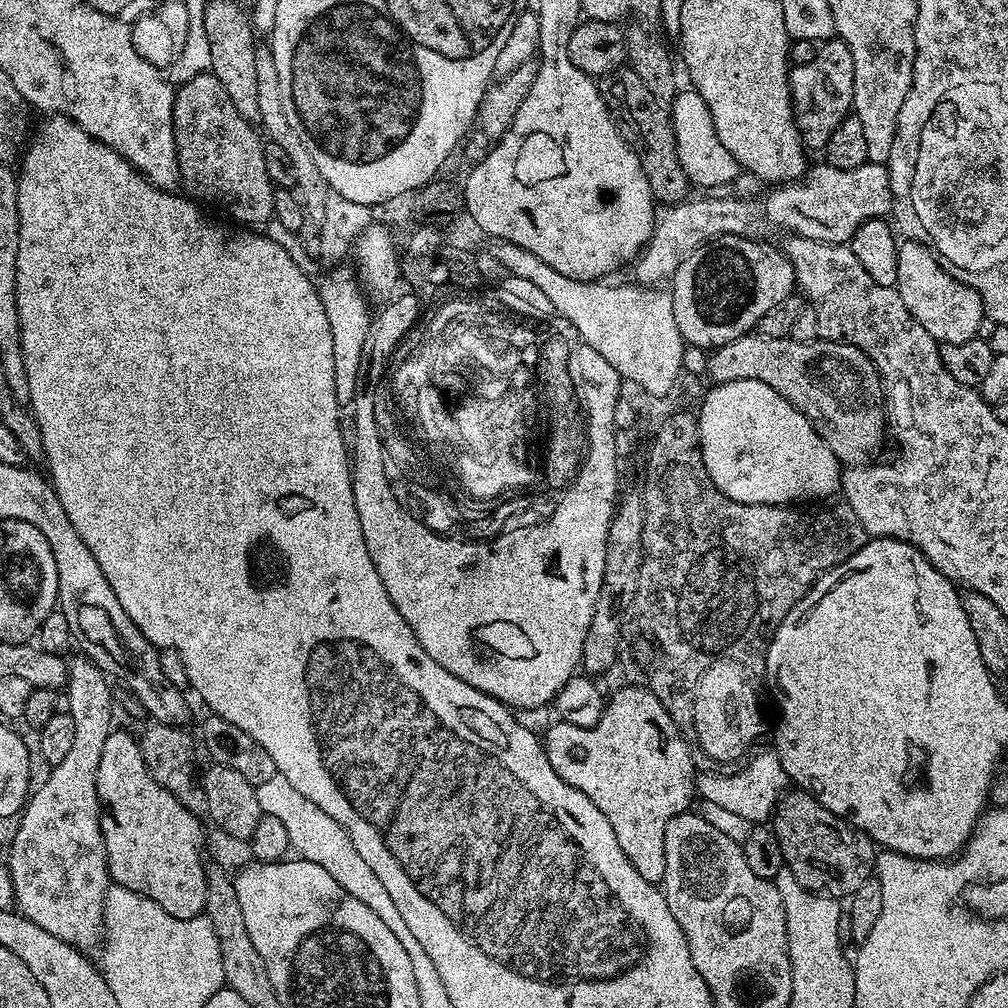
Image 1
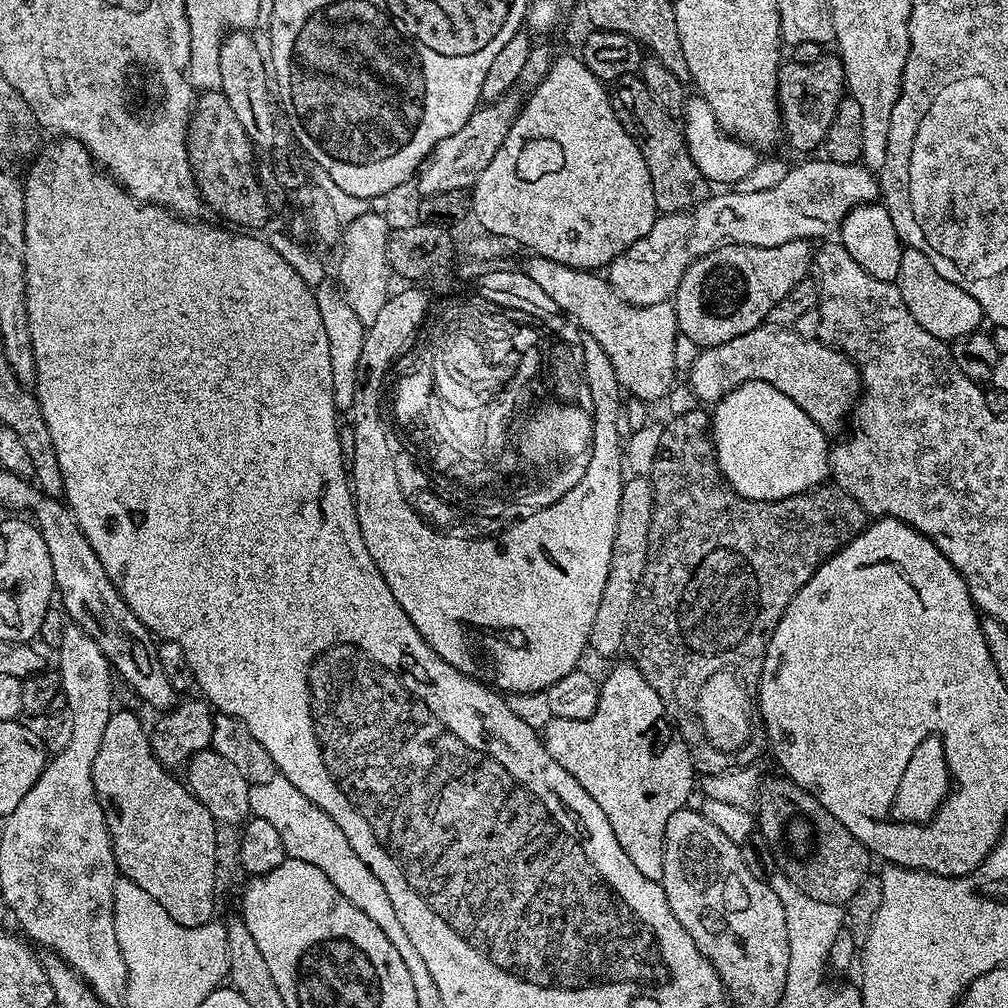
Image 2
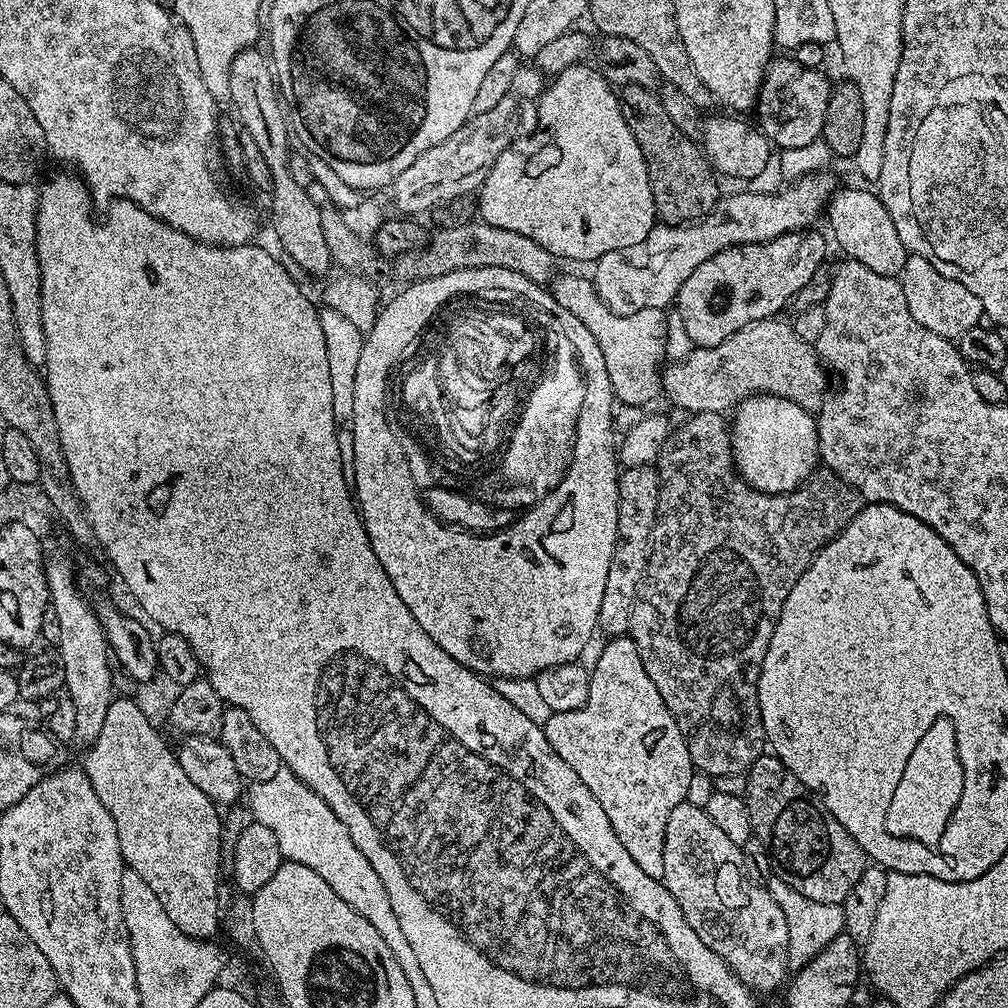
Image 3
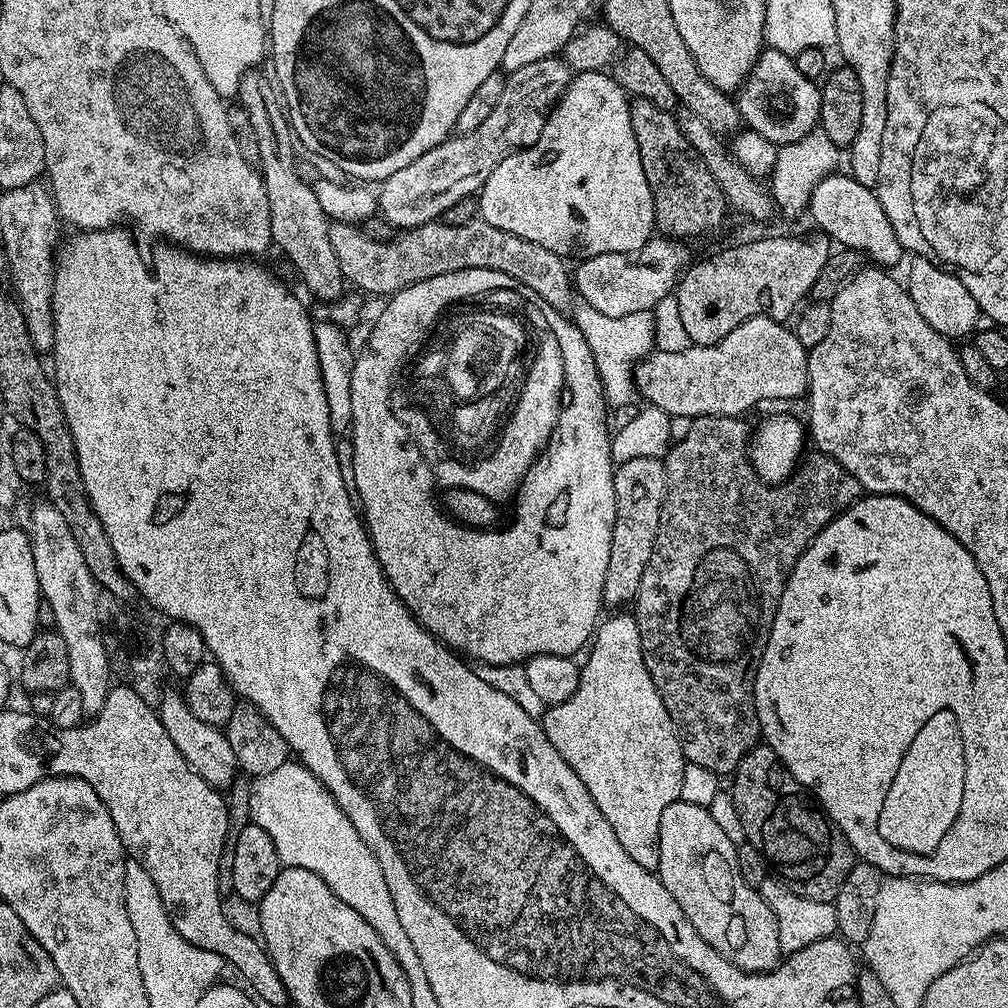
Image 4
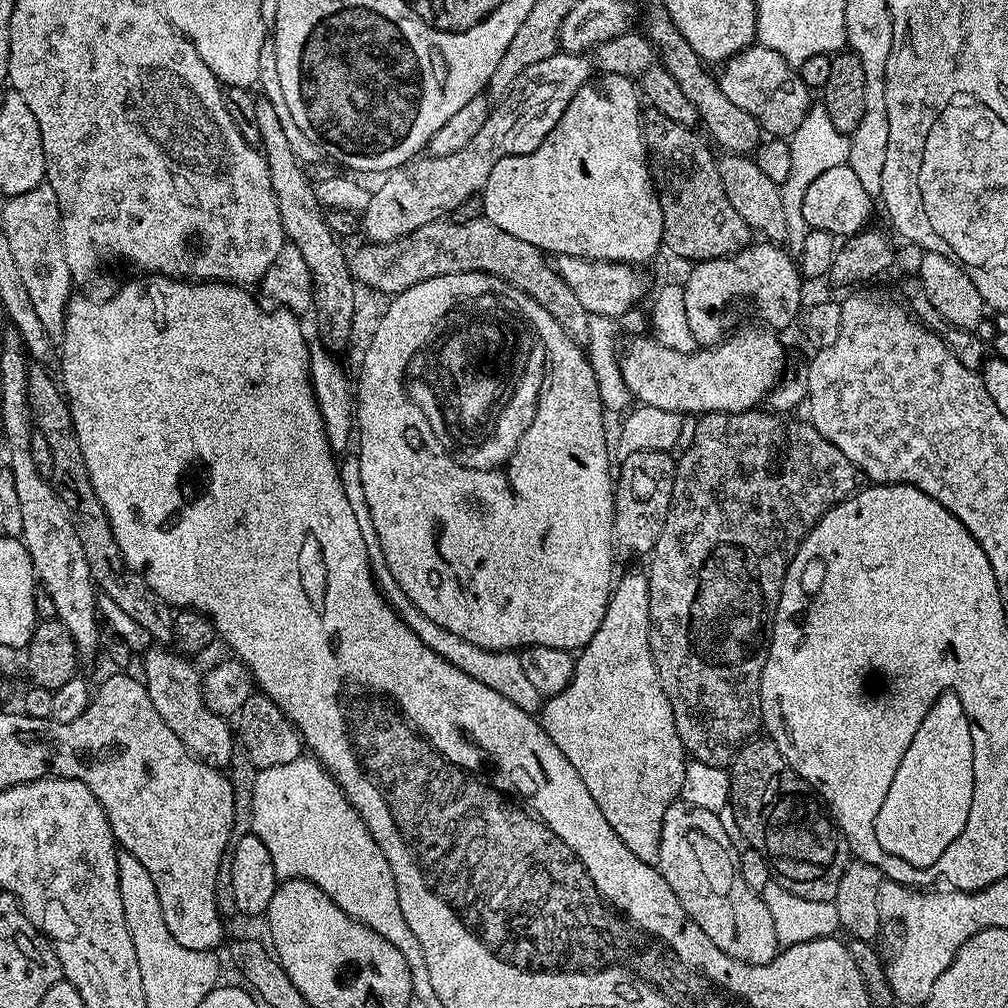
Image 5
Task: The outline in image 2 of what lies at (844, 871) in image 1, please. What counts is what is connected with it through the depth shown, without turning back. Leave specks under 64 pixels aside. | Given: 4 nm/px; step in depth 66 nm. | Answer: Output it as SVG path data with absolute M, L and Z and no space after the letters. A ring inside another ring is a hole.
M775 774L759 785L758 799L754 804L755 823L758 825L759 835L766 838L766 842L772 848L776 859L778 871L783 876L788 876L802 894L810 894L810 898L818 898L818 902L827 904L847 905L850 898L854 898L854 890L862 886L862 882L869 876L868 860L870 853L822 802L818 802L802 786L798 786L793 780L789 780L783 774Z

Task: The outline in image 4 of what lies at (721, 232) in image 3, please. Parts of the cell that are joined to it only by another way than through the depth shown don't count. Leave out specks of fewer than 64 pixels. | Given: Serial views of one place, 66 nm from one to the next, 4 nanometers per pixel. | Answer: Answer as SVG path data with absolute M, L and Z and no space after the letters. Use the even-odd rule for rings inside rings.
M656 234L633 252L611 252L581 259L577 263L580 265L574 268L575 291L583 303L594 306L598 314L606 314L610 318L651 312L662 298L673 295L689 263L688 252L684 248L687 247L681 241Z

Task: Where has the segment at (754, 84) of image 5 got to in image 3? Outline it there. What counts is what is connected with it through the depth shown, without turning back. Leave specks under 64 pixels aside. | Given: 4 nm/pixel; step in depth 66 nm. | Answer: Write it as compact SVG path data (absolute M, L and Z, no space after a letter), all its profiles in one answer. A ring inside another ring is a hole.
M791 58L773 59L765 70L754 116L760 131L777 149L809 146L823 137L832 84L822 73L820 68L807 68Z

